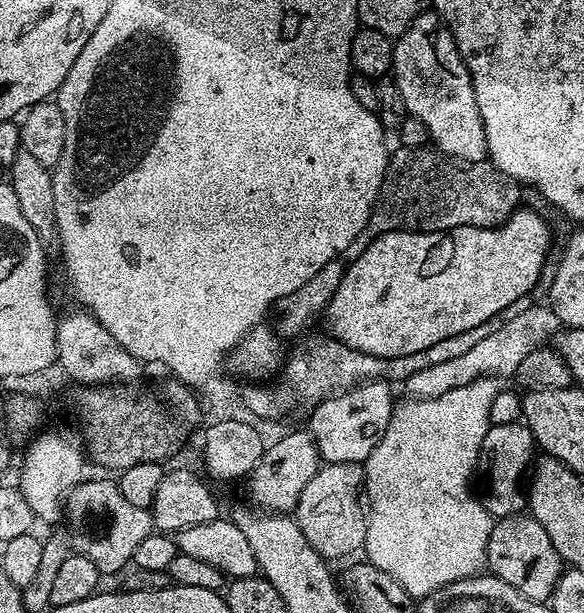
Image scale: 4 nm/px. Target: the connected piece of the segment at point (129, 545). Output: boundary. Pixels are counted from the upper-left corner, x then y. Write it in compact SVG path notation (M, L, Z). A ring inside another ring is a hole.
M94 478L91 482L90 479L84 480L72 488L66 497L64 518L67 523L70 521L73 549L88 556L102 576L114 574L117 570L125 571L131 565L140 540L152 533L151 511L128 504L128 500L120 496L117 481L110 479L109 482L106 478Z

